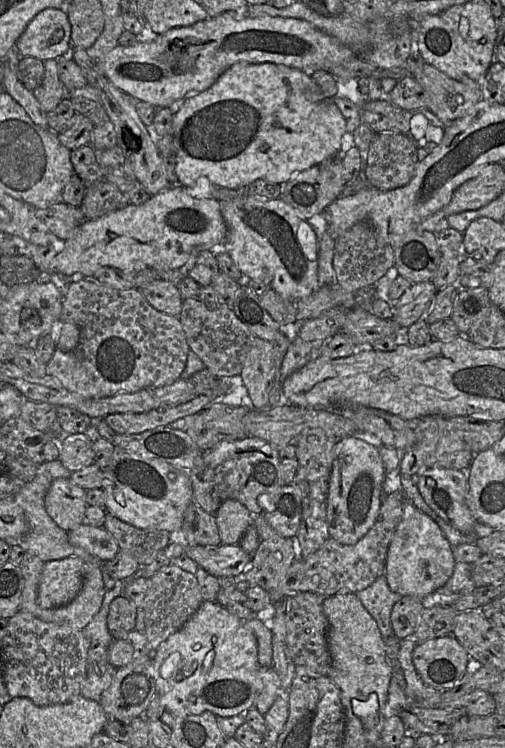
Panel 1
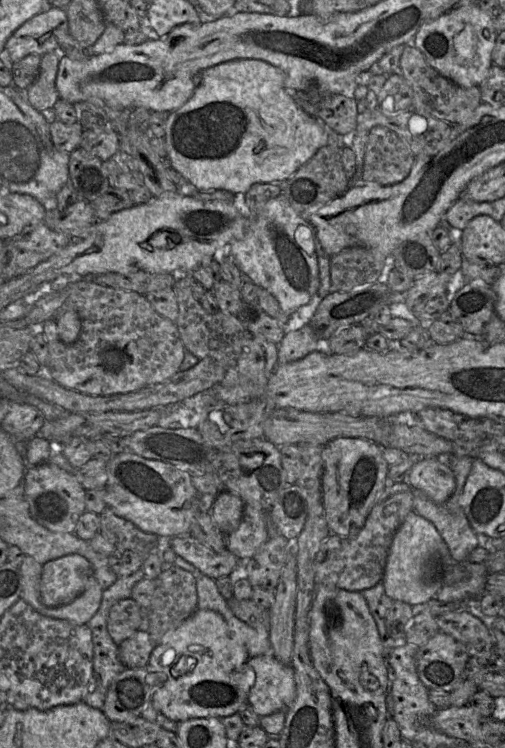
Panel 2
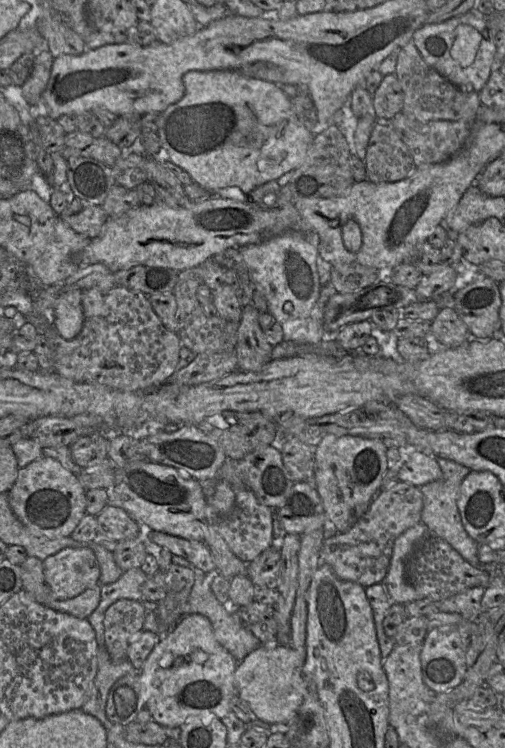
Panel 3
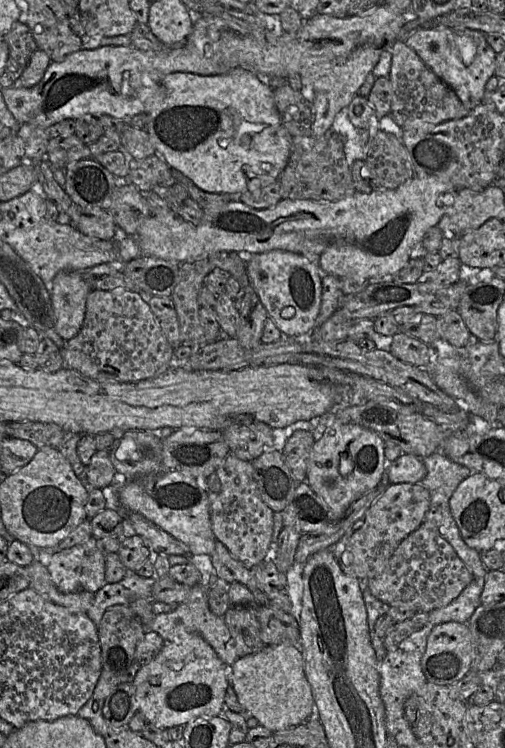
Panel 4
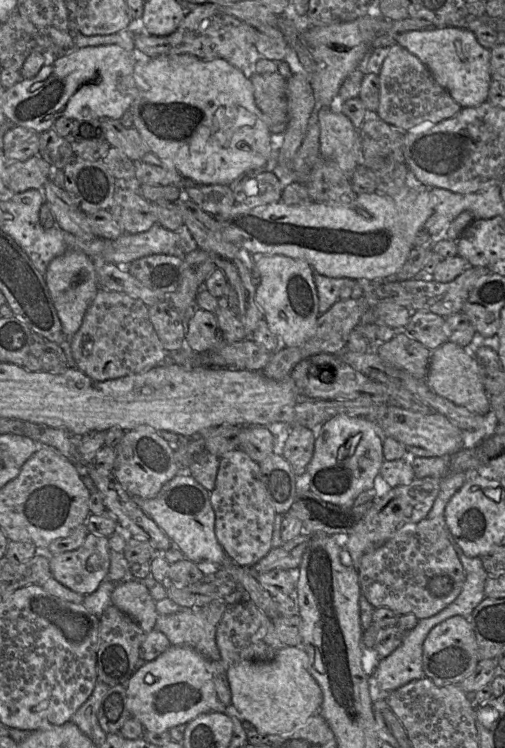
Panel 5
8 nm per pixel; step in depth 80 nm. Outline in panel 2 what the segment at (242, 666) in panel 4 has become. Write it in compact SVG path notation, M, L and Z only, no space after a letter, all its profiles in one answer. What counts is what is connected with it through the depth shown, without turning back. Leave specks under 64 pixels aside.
M273 655L252 657L248 666L255 672L255 683L248 694L248 703L255 713L263 717L286 711L296 696L292 666L279 662Z

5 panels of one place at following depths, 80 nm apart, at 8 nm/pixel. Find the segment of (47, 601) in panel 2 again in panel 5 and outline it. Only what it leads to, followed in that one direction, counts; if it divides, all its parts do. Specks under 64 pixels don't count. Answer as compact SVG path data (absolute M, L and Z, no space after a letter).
M89 533L78 549L48 555L52 577L78 594L92 594L107 580L111 553L108 538Z

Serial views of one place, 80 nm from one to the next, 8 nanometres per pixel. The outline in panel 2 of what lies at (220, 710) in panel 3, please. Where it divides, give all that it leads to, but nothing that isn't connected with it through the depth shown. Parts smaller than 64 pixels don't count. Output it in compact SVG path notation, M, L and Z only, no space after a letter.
M196 609L155 646L147 663L146 682L154 708L177 723L194 718L225 718L248 703L251 687L244 678L250 657L234 639L218 612Z

